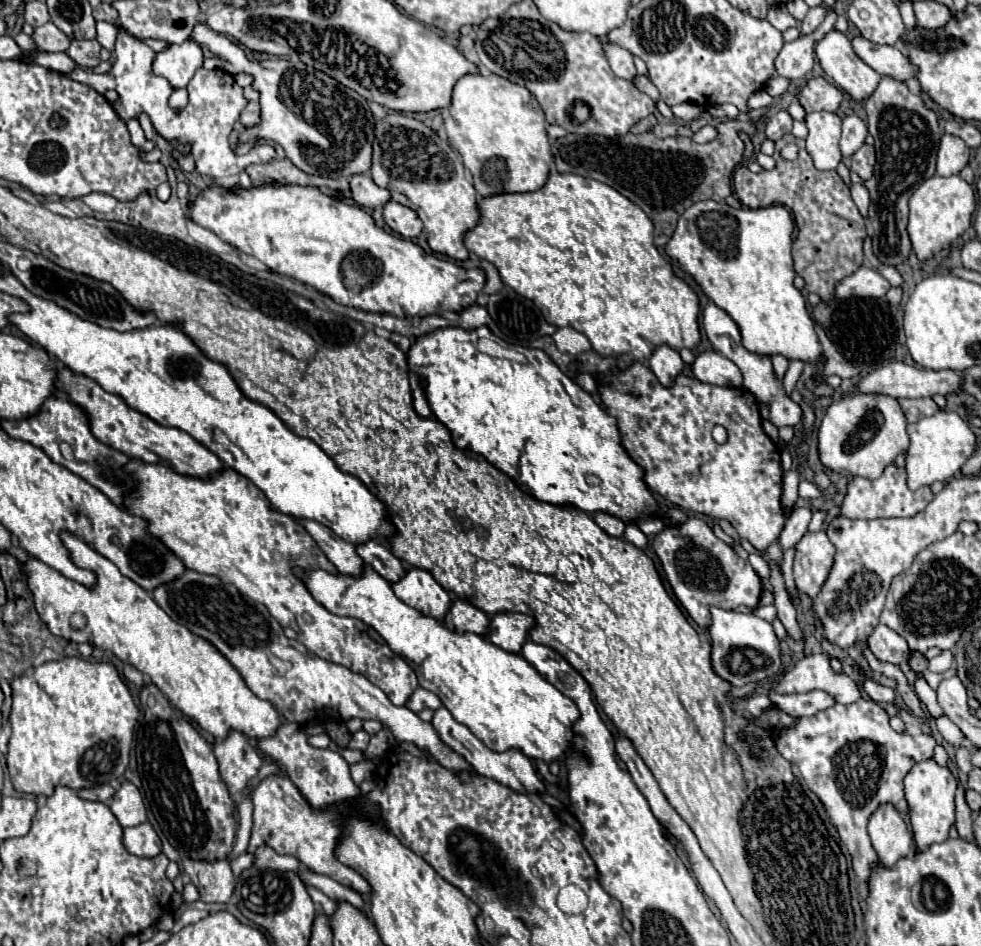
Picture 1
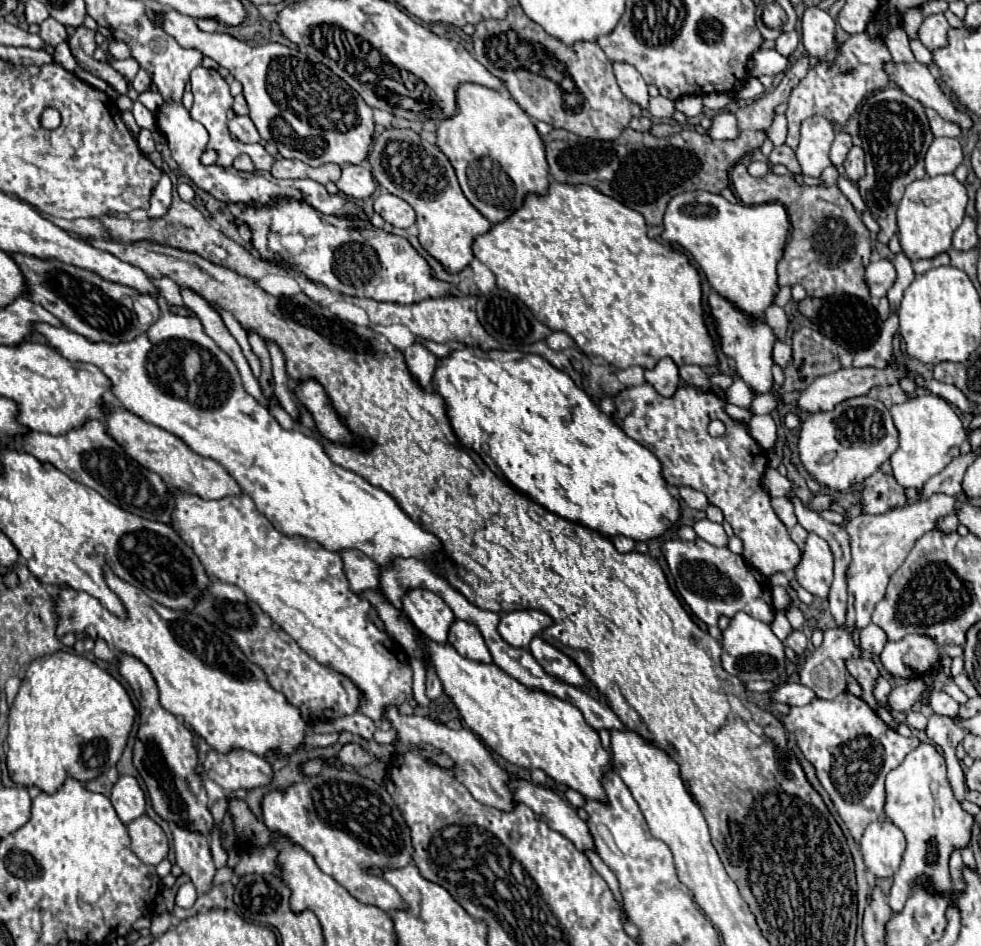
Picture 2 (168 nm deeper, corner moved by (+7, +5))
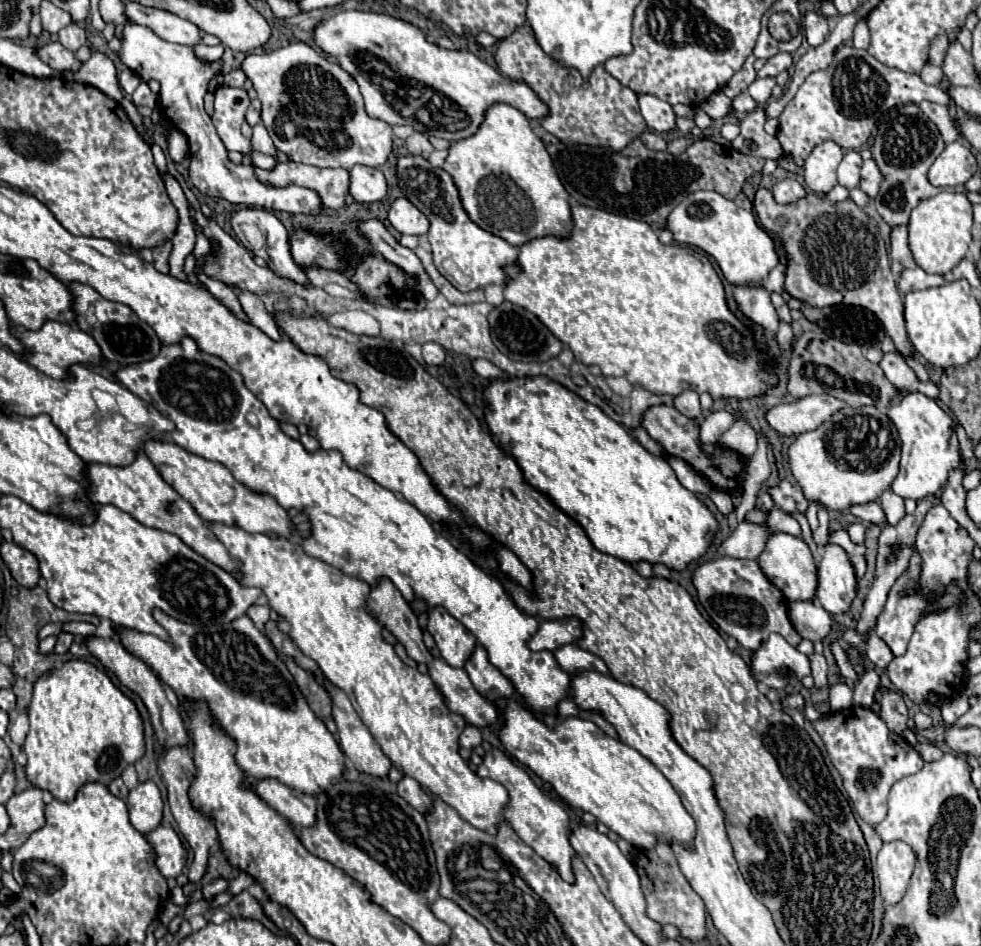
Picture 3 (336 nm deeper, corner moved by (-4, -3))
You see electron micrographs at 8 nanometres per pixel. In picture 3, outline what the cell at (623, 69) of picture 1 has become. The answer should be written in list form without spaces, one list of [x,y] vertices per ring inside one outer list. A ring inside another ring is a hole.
[[[640,94],[638,104],[640,104],[640,112],[648,128],[660,134],[672,132],[676,128],[676,114],[672,112],[672,106],[668,102],[662,102],[654,98],[652,94]]]

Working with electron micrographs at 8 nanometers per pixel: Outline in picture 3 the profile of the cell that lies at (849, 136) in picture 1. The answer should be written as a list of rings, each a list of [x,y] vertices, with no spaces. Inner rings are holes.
[[[848,150],[844,160],[838,166],[838,184],[852,190],[860,184],[860,166],[862,166],[862,158],[856,150]]]

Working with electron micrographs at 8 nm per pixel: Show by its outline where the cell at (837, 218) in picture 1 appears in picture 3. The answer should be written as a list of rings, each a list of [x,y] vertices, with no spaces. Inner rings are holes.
[[[758,188],[754,210],[762,228],[774,236],[778,246],[788,256],[784,290],[792,298],[808,302],[816,308],[834,304],[862,306],[878,316],[898,354],[914,354],[902,322],[902,298],[890,270],[884,240],[876,228],[876,222],[872,220],[870,224],[870,216],[862,208],[858,208],[852,200],[834,204],[826,196],[818,194],[808,194],[794,204],[782,206],[774,200],[770,190]],[[778,216],[786,216],[788,224],[778,224]]]

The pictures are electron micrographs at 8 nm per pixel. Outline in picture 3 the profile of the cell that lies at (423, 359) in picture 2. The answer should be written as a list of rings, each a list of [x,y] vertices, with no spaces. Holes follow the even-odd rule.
[[[426,342],[426,344],[422,344],[422,356],[424,356],[426,364],[438,366],[444,362],[444,348],[438,346],[436,342]]]

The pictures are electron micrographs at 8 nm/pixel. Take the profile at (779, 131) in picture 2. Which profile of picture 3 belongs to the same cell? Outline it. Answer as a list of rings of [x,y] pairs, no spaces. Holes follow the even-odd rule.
[[[756,108],[752,114],[748,114],[742,124],[740,124],[740,136],[732,142],[732,146],[742,152],[742,154],[750,154],[750,156],[758,156],[758,158],[772,158],[778,160],[782,156],[782,148],[778,146],[778,138],[770,136],[764,132],[764,122],[766,122],[766,114],[762,112],[762,108]]]

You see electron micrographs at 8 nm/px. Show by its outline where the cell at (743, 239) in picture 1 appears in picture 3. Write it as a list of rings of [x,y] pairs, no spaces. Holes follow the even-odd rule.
[[[698,190],[688,194],[666,218],[666,228],[676,242],[698,246],[712,258],[716,258],[724,278],[732,284],[762,284],[768,272],[780,262],[774,238],[756,222],[752,212],[736,206],[712,190]]]

